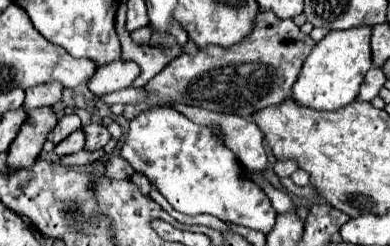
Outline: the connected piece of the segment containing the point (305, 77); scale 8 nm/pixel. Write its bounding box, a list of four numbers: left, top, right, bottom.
[292,27,372,111]

